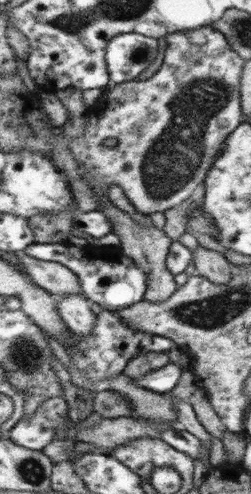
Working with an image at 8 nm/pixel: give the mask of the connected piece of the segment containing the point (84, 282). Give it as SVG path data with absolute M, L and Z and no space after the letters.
M66 242L41 244L33 243L26 248L25 254L39 260L62 264L77 275L83 296L91 303L97 302L103 309L120 311L145 299L149 275L139 269L135 261L127 256L121 246L79 247Z

